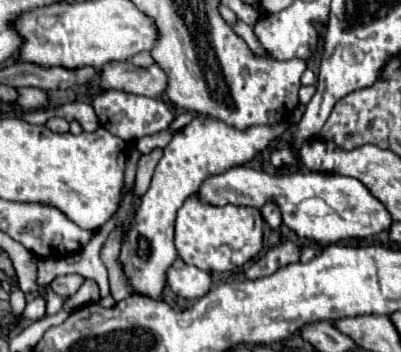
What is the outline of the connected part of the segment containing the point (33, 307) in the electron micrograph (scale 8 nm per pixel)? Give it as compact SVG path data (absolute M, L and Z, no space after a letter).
M38 295L34 301L30 301L22 313L24 319L30 319L30 321L38 321L46 315L46 297L44 295Z

